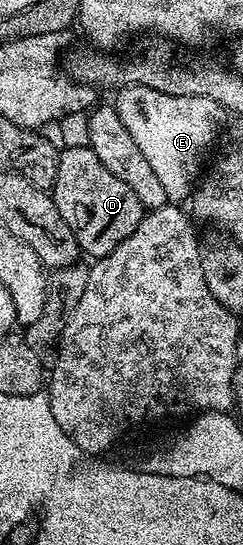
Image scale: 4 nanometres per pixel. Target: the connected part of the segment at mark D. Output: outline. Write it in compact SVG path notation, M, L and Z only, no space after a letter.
M88 146L66 147L61 152L59 174L55 174L51 195L63 222L71 226L71 234L75 234L82 253L89 258L111 254L119 242L136 230L147 211L135 198L135 190L127 182L119 182Z

